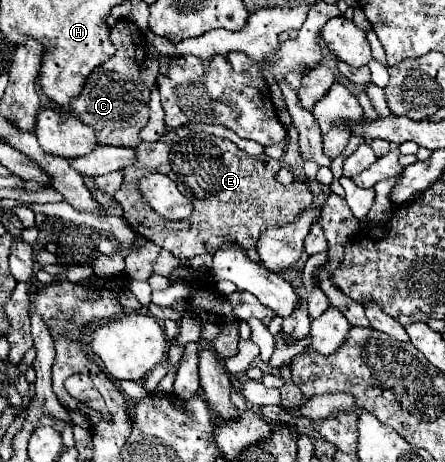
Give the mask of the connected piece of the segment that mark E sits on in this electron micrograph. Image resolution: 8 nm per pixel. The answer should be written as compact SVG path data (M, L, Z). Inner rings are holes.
M166 128L156 142L142 142L136 148L136 164L124 170L124 182L114 194L114 200L124 210L124 220L134 232L146 240L170 250L174 256L186 260L200 254L214 254L218 246L236 242L246 250L250 260L258 260L258 236L270 226L290 224L302 210L312 204L312 194L306 182L292 182L288 186L276 182L282 164L266 154L248 156L234 142L194 132L190 128ZM148 172L170 176L178 190L194 204L194 214L184 222L168 222L160 218L138 194L138 182Z

